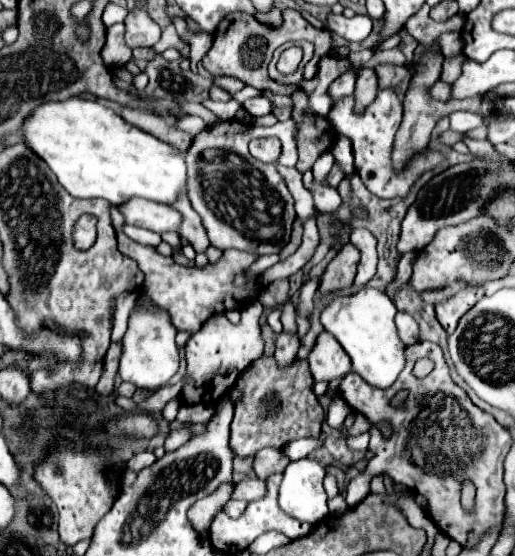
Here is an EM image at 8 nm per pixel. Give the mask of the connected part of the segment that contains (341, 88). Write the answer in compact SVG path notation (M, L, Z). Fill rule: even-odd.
M344 72L340 78L336 78L332 84L330 84L330 88L328 88L328 92L330 92L330 98L332 98L332 106L338 102L338 100L342 100L342 98L346 98L346 96L350 96L352 92L354 92L354 72Z

